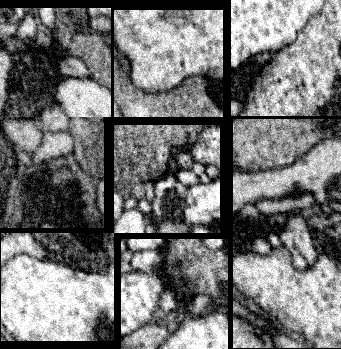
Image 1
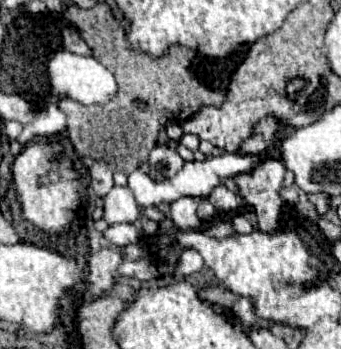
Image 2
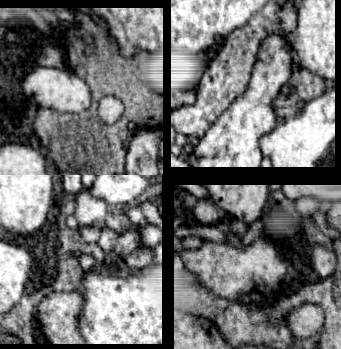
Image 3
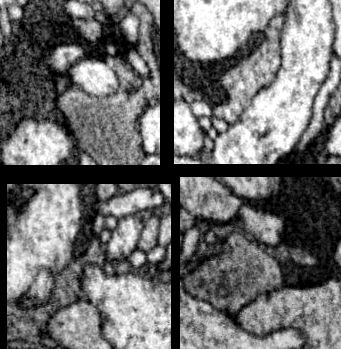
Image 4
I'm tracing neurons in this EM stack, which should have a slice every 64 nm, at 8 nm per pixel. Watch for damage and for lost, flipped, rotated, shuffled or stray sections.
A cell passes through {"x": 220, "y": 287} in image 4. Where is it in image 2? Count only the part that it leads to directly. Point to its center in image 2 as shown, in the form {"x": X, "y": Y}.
{"x": 216, "y": 296}

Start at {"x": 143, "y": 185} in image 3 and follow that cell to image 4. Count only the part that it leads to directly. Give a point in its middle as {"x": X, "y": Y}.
{"x": 138, "y": 201}

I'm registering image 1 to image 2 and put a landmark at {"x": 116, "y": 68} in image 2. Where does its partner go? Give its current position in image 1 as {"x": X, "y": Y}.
{"x": 124, "y": 99}

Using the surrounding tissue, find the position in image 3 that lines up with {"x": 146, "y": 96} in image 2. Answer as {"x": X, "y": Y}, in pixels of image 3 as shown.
{"x": 117, "y": 104}

